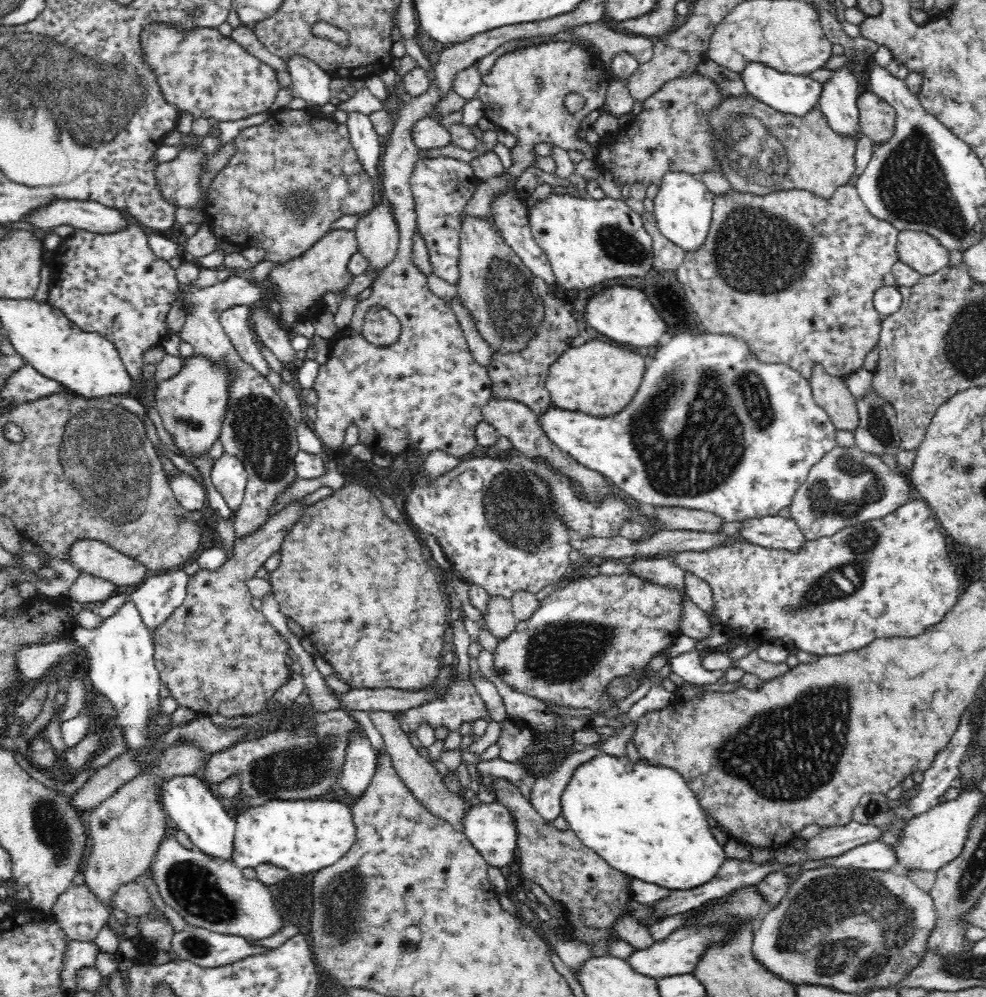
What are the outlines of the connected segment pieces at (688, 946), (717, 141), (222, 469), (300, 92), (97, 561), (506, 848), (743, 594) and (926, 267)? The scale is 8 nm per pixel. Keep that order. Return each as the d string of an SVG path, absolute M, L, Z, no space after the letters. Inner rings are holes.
M702 926L702 928L679 927L668 937L655 941L650 948L646 948L646 950L634 950L626 958L626 961L638 973L655 979L681 975L682 973L686 974L694 972L696 962L700 960L700 956L706 952L706 948L710 944L722 944L724 940L728 940L730 937L731 930L727 926Z
M728 96L708 116L709 133L714 134L714 151L723 176L733 189L744 194L766 195L780 190L806 190L822 199L833 198L842 186L849 184L855 171L856 143L851 136L836 134L823 112L816 106L804 116L784 114L753 96Z
M226 453L217 460L211 470L212 484L226 501L232 514L242 504L249 476L244 465Z
M290 56L284 59L288 74L292 77L293 94L306 102L324 106L330 104L331 74L322 70L315 62L305 56Z
M79 540L73 542L68 550L67 560L76 569L118 586L136 585L150 574L143 564L102 541Z
M500 802L480 803L469 806L462 816L464 835L474 845L474 848L484 857L490 867L501 868L510 864L516 856L518 846L518 831L514 825L514 815Z
M910 499L904 506L896 508L892 514L886 514L884 518L874 518L866 522L858 522L854 526L846 526L840 532L832 536L822 536L816 540L806 540L800 550L784 550L782 548L766 548L758 544L752 544L747 541L730 542L722 544L718 548L706 550L706 552L672 552L668 554L674 557L674 561L684 569L684 572L691 572L706 580L713 592L713 614L724 623L724 626L736 628L739 634L744 634L747 639L758 641L769 641L780 639L790 649L799 649L817 655L819 658L824 656L842 655L850 651L856 651L869 646L873 640L892 637L913 637L922 634L931 626L937 625L950 608L956 604L959 599L960 590L958 586L960 581L955 573L955 567L950 563L950 557L946 551L946 542L944 536L936 527L936 520L933 509L925 501Z
M899 232L897 253L899 260L911 266L915 272L926 276L948 265L949 251L934 237L922 232Z

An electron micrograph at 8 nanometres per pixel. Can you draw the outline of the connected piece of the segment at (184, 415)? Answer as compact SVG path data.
M195 354L184 359L184 368L168 378L157 383L154 398L162 424L171 434L176 449L184 457L198 459L206 455L212 444L219 439L221 424L223 423L228 406L229 384L233 376L229 374L225 364L213 364L209 358Z

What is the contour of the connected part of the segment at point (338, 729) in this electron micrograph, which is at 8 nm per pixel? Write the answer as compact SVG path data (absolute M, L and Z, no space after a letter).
M335 709L331 712L318 713L288 732L278 730L252 741L241 741L218 752L206 756L206 762L198 770L198 776L207 786L215 789L226 778L237 774L242 787L240 794L252 798L254 802L272 800L316 800L330 796L338 779L338 772L342 772L344 757L348 746L348 737L354 732L362 732L362 725L350 715L348 710Z

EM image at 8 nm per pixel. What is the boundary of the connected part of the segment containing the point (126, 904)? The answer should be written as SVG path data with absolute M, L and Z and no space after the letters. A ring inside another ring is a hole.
M137 881L122 884L114 894L114 905L124 910L131 921L138 922L140 916L152 914L156 910L146 888Z

